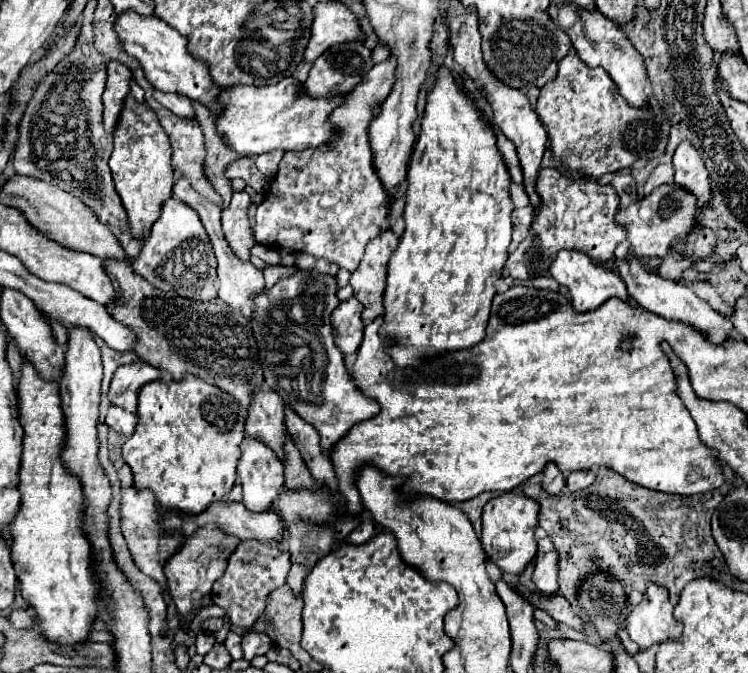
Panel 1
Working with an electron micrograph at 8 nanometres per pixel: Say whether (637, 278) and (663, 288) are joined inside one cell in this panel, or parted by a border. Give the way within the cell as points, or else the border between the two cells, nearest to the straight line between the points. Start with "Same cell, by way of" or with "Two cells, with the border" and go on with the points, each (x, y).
Same cell, by way of (650, 281)

